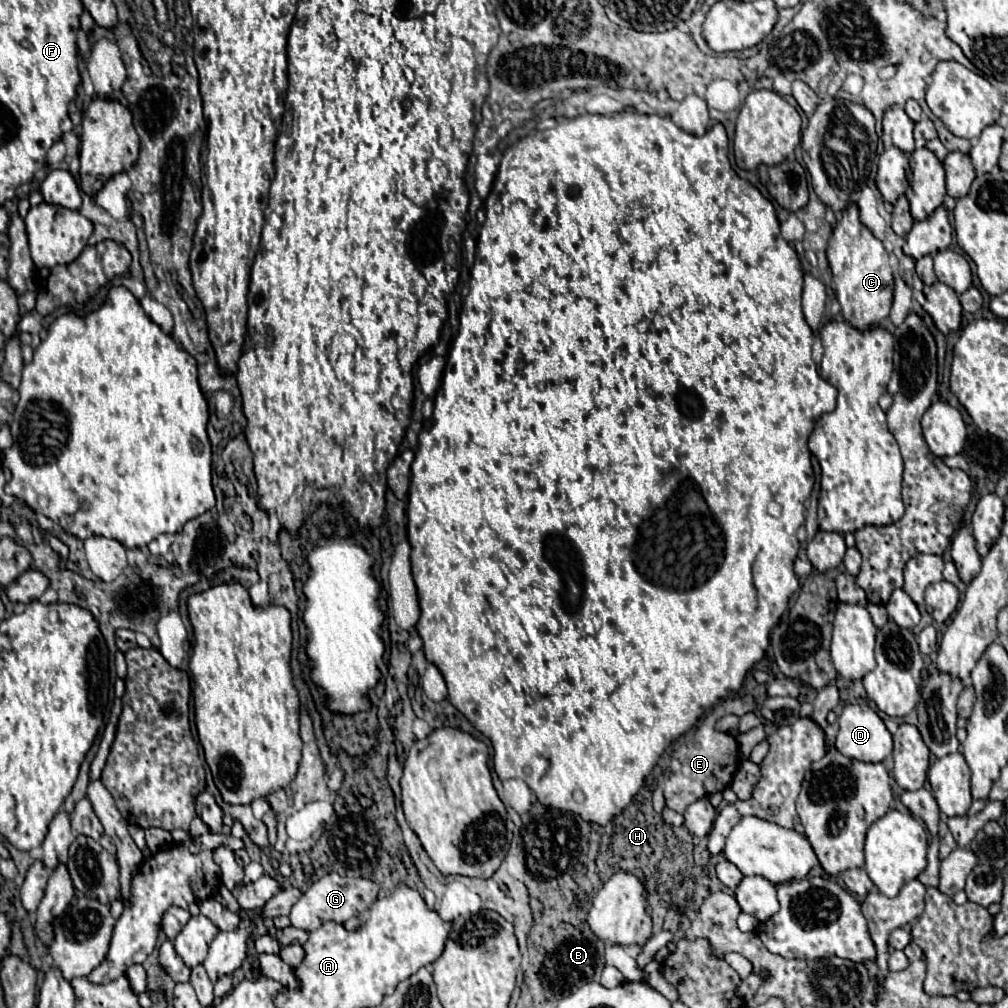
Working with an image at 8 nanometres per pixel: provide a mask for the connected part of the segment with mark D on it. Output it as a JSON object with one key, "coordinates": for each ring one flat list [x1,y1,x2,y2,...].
{"coordinates":[[848,705,838,717,838,723,840,723,840,731,836,737,836,749,842,755,864,763,882,763,892,753,892,737,886,725,868,705]]}

